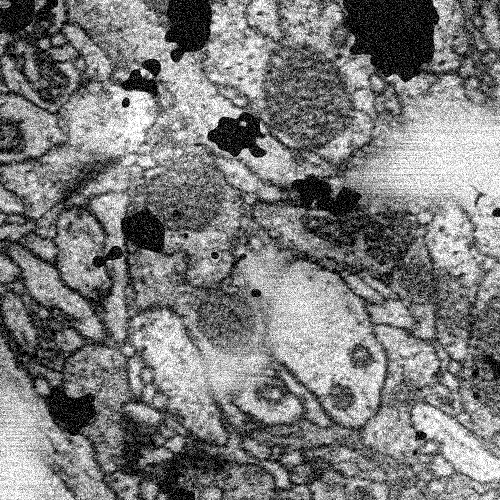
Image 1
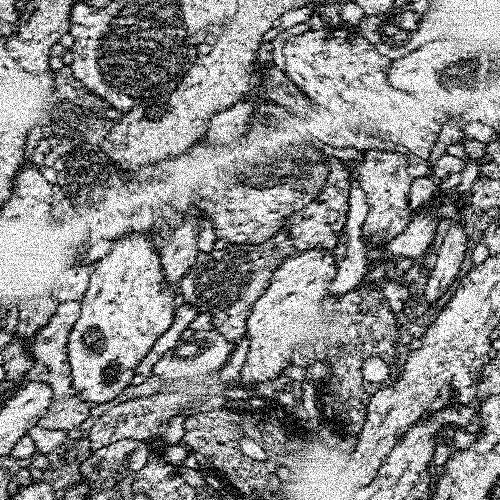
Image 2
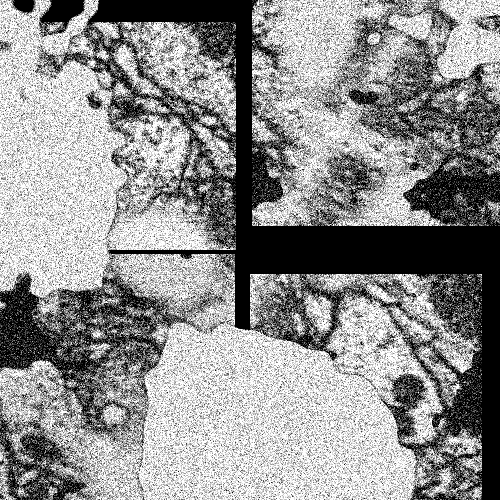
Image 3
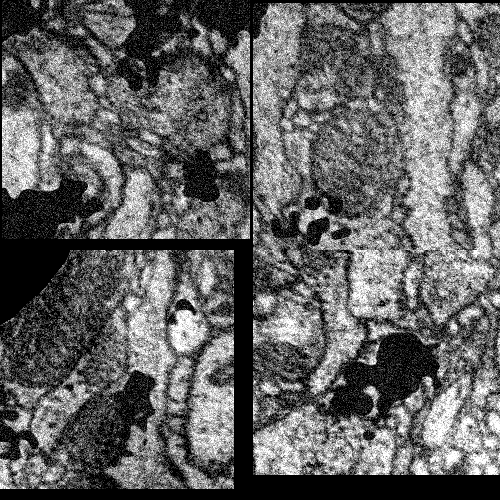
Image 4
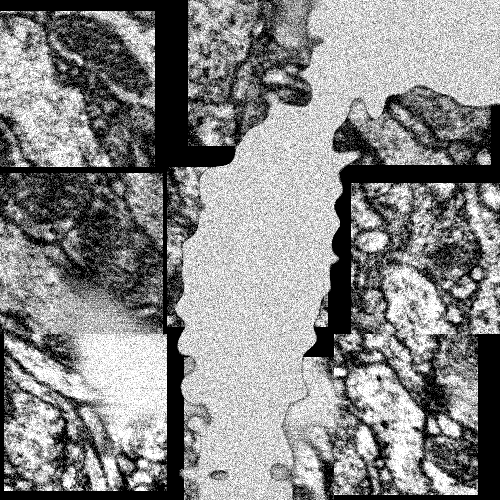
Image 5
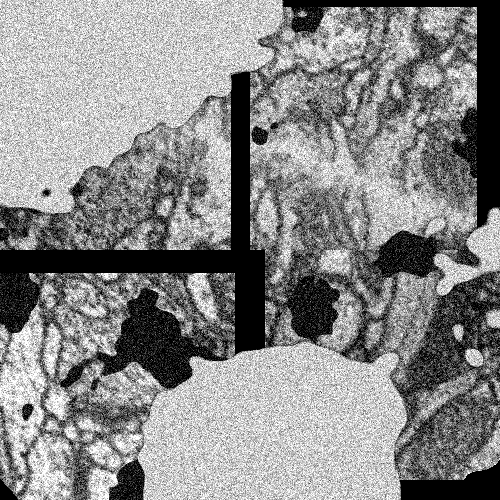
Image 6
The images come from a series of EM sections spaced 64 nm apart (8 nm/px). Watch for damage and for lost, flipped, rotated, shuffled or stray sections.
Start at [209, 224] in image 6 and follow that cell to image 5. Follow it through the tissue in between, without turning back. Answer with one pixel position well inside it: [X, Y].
[396, 419]

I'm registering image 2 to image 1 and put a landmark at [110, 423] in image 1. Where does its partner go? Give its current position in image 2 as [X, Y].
[351, 380]

